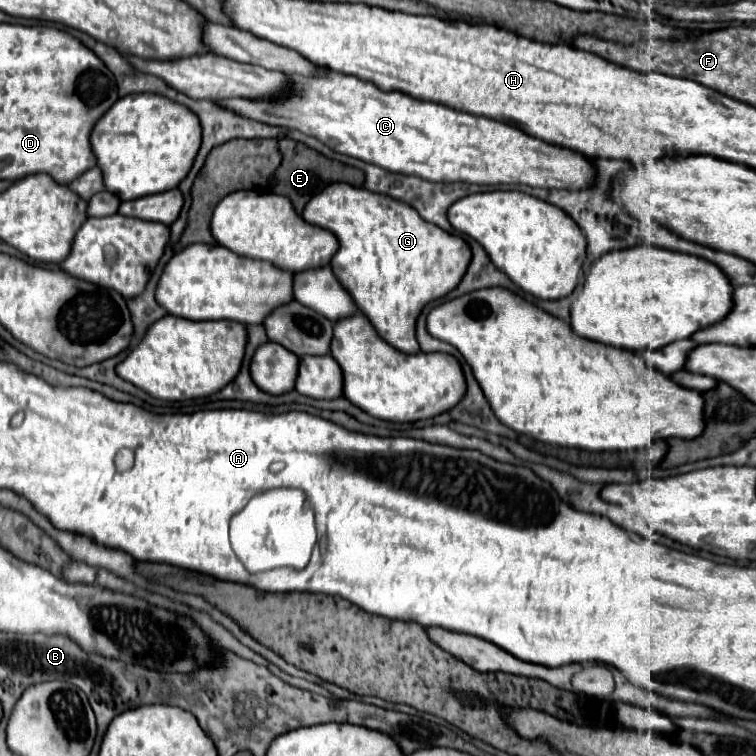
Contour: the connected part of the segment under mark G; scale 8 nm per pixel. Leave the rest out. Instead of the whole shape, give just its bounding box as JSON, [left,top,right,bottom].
[302,183,472,353]

